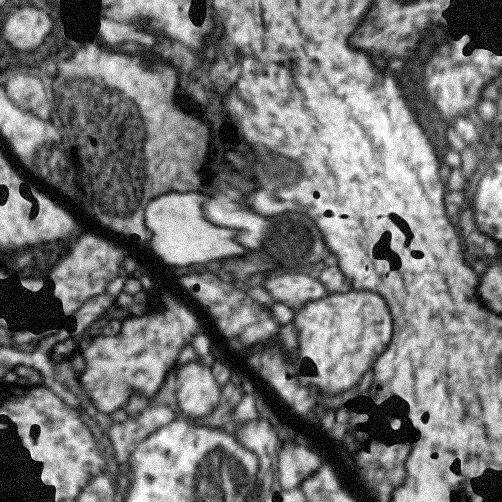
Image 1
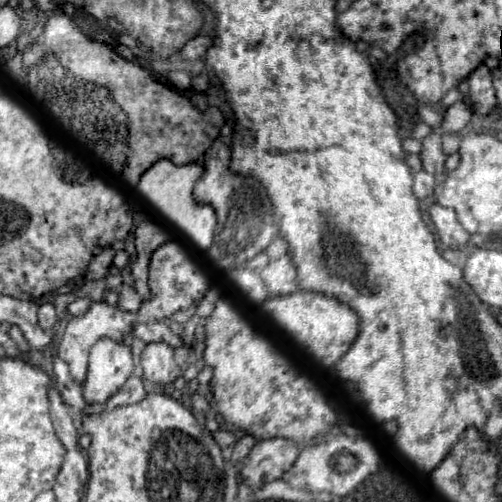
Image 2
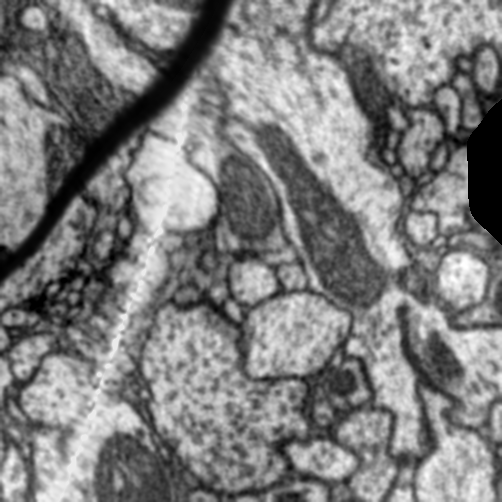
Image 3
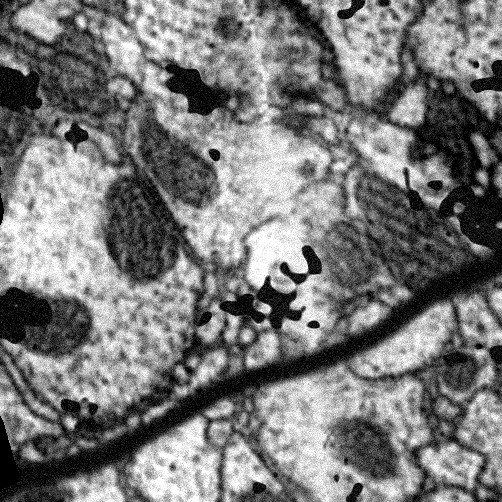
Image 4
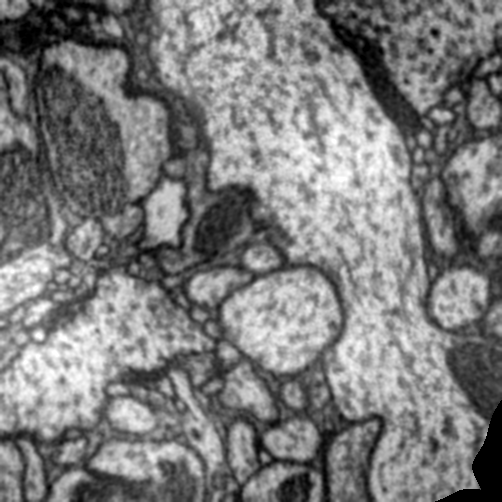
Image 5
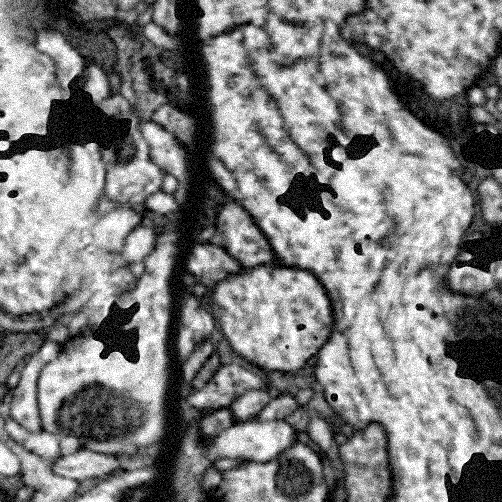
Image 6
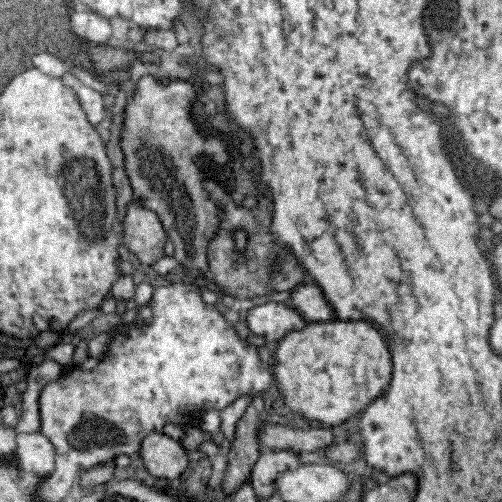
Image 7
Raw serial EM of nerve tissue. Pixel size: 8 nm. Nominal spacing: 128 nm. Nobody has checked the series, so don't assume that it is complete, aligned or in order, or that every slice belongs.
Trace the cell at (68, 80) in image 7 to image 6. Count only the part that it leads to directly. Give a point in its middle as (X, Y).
(70, 64)

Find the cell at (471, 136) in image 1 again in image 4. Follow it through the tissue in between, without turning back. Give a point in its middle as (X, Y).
(485, 155)

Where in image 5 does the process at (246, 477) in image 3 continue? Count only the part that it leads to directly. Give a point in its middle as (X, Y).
(246, 391)

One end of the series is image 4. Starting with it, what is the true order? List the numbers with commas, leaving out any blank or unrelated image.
4, 3, 2, 1, 5, 7, 6

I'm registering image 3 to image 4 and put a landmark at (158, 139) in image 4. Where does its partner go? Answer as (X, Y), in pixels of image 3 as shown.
(89, 87)

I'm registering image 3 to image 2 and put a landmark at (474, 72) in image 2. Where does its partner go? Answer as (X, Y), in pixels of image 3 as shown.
(457, 81)

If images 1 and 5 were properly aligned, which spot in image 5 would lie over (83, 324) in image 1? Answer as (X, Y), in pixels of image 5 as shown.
(11, 333)

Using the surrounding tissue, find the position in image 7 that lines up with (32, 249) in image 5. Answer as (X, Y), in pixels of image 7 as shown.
(95, 258)

